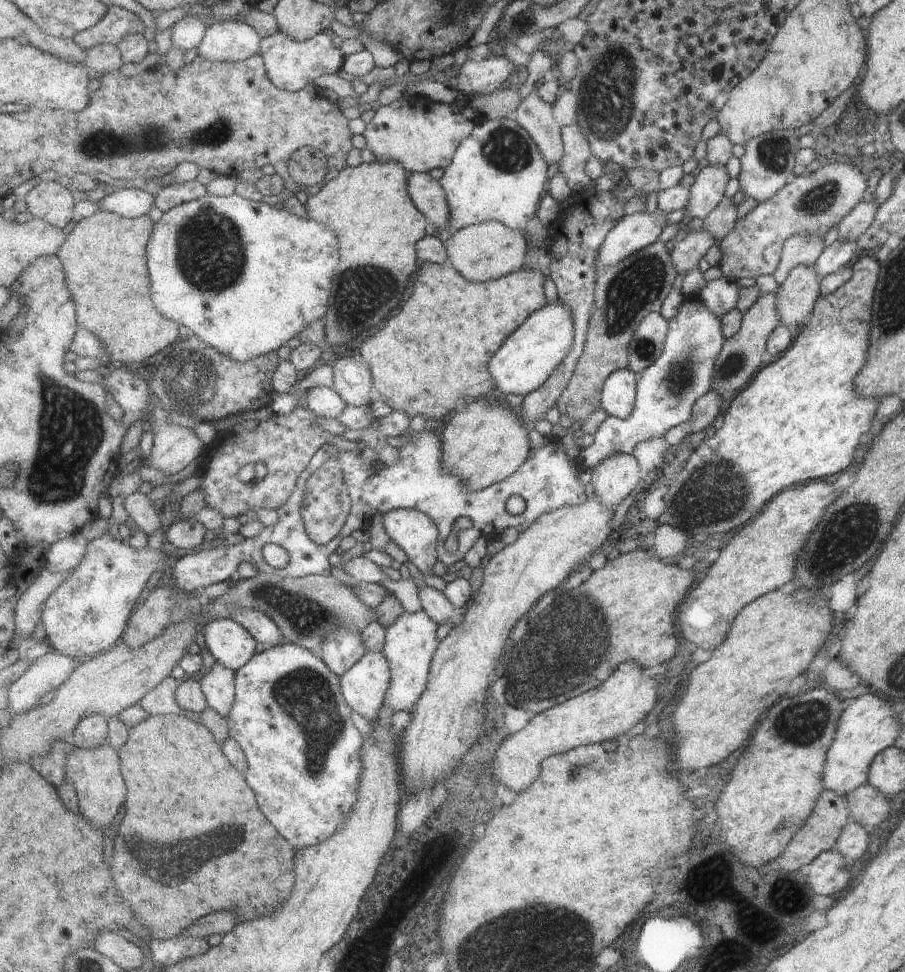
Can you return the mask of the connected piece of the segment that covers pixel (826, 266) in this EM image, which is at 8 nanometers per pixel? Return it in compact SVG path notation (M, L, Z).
M834 241L831 246L827 246L821 251L813 264L813 272L821 279L829 274L841 273L842 268L850 265L853 261L854 250L857 248L856 242Z

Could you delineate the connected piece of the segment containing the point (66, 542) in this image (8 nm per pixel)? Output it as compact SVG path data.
M80 533L53 543L46 553L45 568L54 573L70 572L83 562L88 546L89 541Z

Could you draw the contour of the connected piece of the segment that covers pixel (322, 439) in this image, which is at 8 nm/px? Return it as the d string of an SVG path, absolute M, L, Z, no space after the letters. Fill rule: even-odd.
M298 406L289 416L274 415L266 421L260 421L255 429L227 432L223 439L217 434L215 440L207 446L208 458L205 458L203 452L200 466L203 478L199 488L203 490L206 504L217 510L223 519L243 514L251 517L258 510L277 510L288 504L289 498L296 491L300 475L312 463L316 453L334 448L340 453L361 454L363 448L358 441L341 439L327 432L317 424L317 417L309 406ZM253 462L266 465L267 474L257 484L245 484L239 478L239 472L243 466Z

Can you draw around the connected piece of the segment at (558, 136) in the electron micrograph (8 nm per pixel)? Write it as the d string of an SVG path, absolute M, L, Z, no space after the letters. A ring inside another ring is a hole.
M536 91L521 101L516 121L531 134L549 165L560 164L565 156L562 126L555 120L552 104L547 104Z

